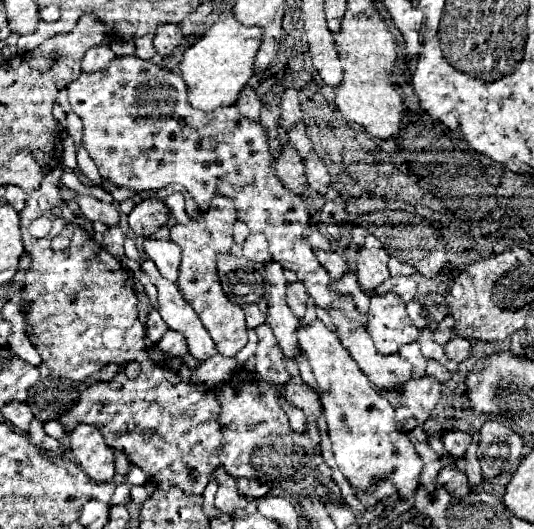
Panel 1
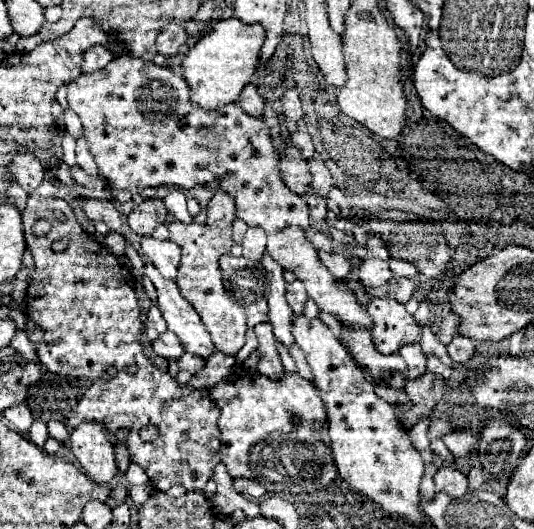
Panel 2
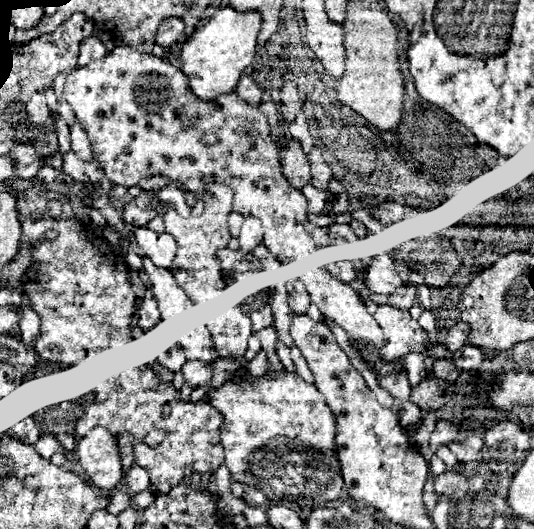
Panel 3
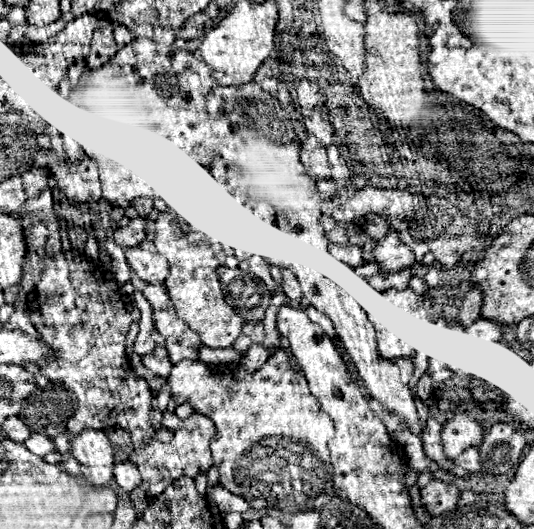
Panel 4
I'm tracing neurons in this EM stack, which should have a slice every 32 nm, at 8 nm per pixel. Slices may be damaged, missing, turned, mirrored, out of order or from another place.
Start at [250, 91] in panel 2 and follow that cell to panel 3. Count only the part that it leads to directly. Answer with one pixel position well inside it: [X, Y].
[248, 91]

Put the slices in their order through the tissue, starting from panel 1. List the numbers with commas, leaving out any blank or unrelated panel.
1, 2, 3, 4

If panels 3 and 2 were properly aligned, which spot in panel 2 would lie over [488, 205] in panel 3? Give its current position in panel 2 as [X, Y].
[483, 196]

